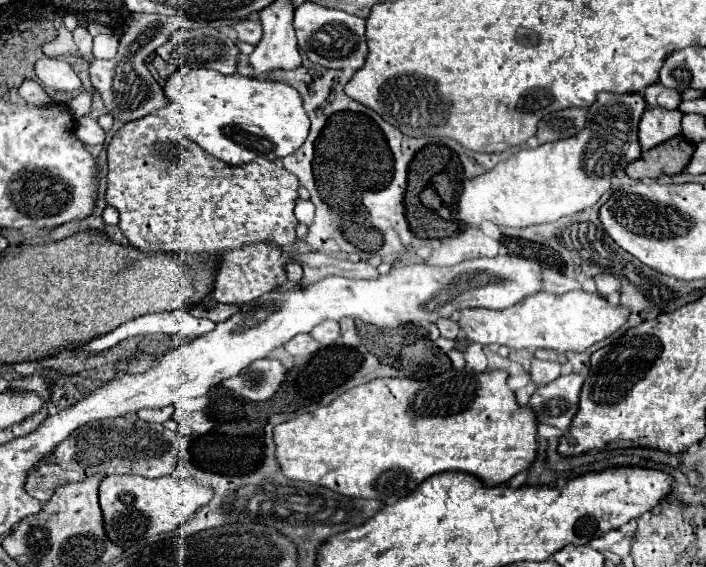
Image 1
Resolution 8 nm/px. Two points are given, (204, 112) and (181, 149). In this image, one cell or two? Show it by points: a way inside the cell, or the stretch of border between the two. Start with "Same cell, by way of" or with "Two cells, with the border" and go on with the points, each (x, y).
Two cells, with the border (167, 120), (182, 136), (185, 136), (185, 139), (190, 139), (194, 144), (197, 144), (197, 147), (201, 148), (201, 151), (206, 152), (210, 156)

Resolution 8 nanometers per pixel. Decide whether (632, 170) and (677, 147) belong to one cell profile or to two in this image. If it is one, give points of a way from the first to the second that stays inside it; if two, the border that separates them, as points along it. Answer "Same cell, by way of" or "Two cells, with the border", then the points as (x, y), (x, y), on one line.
Same cell, by way of (655, 168)

